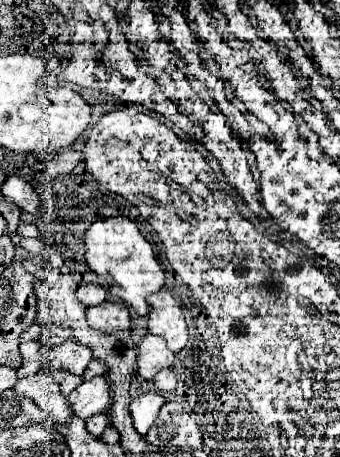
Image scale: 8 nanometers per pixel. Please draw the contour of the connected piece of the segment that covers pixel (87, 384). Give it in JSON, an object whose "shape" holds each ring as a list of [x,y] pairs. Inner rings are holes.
{"shape":[[[96,376],[92,380],[84,380],[76,390],[72,390],[68,404],[72,404],[74,414],[82,420],[104,412],[110,406],[110,390],[106,378]]]}

